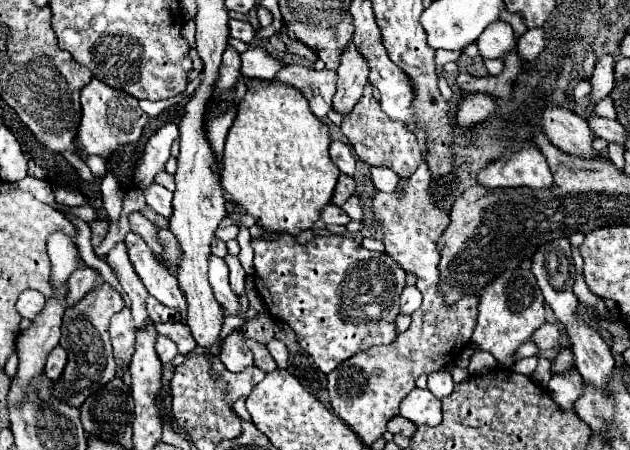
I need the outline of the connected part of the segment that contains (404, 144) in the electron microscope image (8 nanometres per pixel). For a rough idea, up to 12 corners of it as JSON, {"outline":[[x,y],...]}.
{"outline":[[372,84],[342,134],[360,160],[408,178],[422,162],[414,132],[392,122]]}

